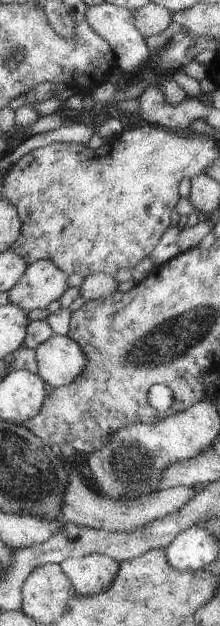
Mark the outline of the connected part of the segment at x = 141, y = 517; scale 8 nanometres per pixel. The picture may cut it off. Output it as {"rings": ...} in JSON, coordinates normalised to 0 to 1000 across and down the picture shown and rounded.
{"rings":[[[318,751],[314,772],[282,797],[268,829],[286,834],[323,834],[482,850],[591,850],[673,837],[677,832],[732,829],[805,816],[886,791],[886,786],[882,780],[795,776],[745,783],[695,783],[673,789],[577,796],[573,799],[559,796],[514,797],[495,792],[468,792],[459,788],[414,786],[414,781],[377,773],[368,759],[350,752]]]}

